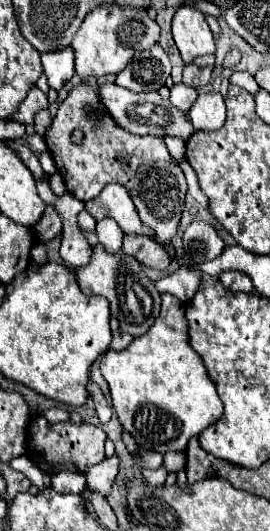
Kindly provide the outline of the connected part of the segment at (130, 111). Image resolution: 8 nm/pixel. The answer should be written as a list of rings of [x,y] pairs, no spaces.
[[[102,85],[98,89],[98,93],[100,93],[102,105],[106,107],[106,111],[114,119],[114,123],[132,135],[140,135],[140,137],[144,137],[144,135],[156,135],[156,137],[176,135],[186,141],[194,133],[190,119],[184,113],[180,113],[174,105],[164,101],[156,91],[144,95],[144,93],[132,93],[118,85]]]

